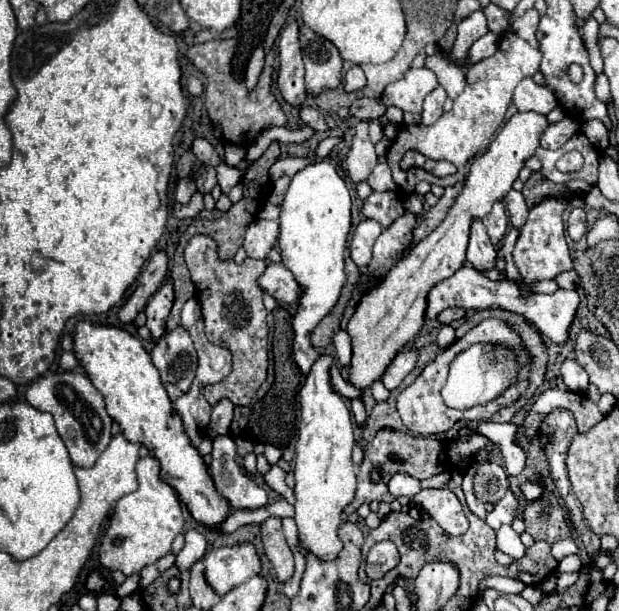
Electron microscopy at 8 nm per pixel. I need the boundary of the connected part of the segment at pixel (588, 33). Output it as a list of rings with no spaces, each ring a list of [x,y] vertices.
[[[590,18],[584,28],[582,28],[582,34],[584,34],[584,40],[586,40],[586,48],[588,48],[588,54],[590,54],[590,66],[594,68],[596,76],[602,72],[602,58],[600,58],[600,48],[598,48],[598,22],[594,18]]]

